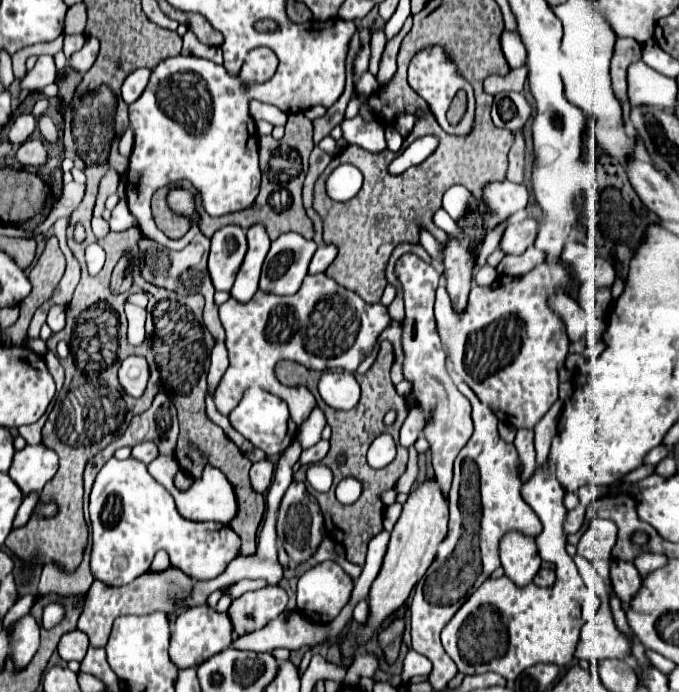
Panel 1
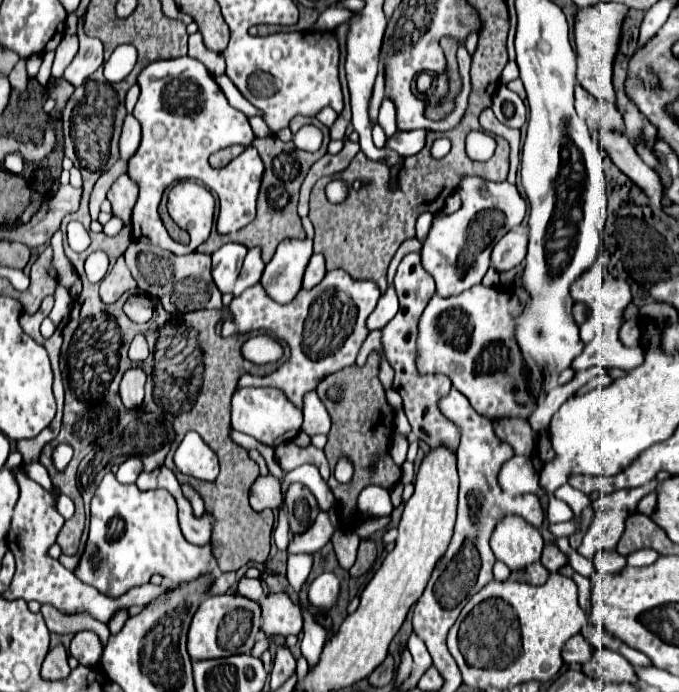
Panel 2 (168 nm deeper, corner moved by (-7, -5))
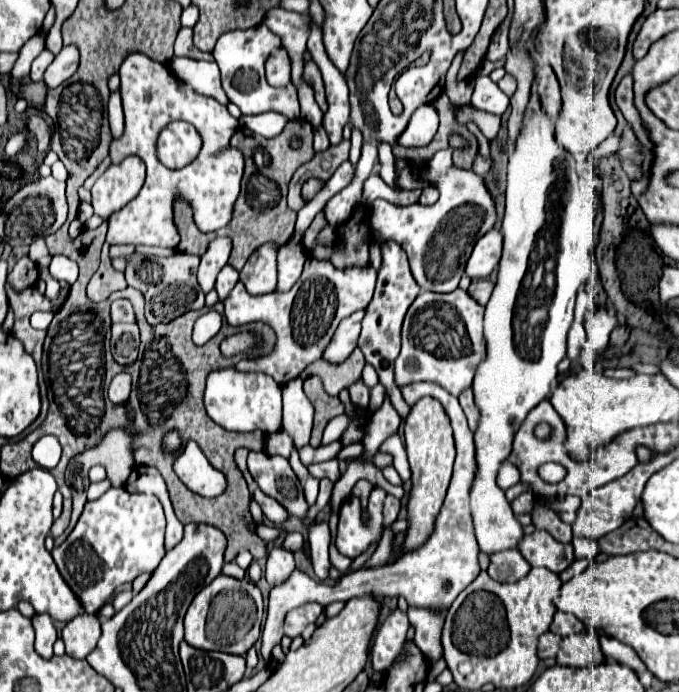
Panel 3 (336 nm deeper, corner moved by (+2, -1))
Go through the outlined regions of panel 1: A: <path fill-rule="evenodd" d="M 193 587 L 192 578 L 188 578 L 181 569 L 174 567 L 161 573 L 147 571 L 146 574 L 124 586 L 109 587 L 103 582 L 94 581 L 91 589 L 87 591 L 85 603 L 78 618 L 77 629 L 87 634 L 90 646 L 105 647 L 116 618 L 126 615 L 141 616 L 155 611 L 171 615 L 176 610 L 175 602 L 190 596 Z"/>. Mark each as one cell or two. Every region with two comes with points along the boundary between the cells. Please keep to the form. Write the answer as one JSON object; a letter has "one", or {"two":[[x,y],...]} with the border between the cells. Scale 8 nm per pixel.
{"A":"one"}

